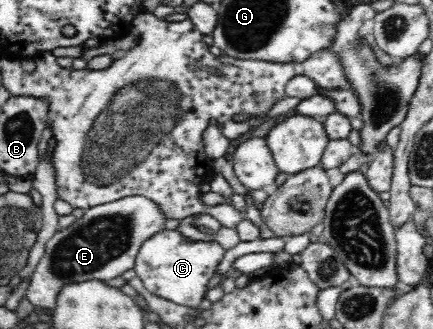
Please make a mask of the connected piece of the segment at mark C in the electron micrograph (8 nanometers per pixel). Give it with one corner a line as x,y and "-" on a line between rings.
165,229
144,241
138,251
134,271
154,295
194,310
207,304
208,283
218,273
224,255
226,250
217,242
193,240
182,235
178,229

